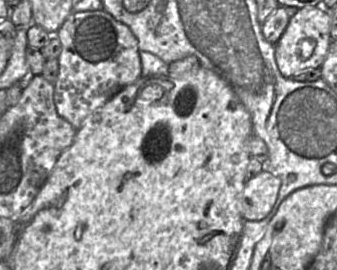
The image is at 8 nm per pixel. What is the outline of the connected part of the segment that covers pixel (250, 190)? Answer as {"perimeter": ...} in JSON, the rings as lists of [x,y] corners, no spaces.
{"perimeter":[[[266,168],[248,179],[241,196],[241,214],[244,220],[263,220],[275,205],[280,185],[281,179]]]}

